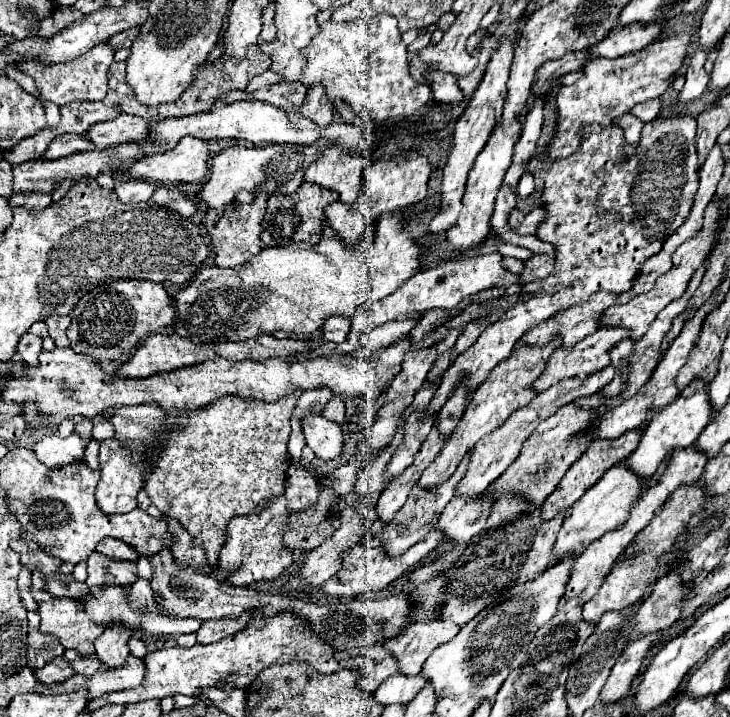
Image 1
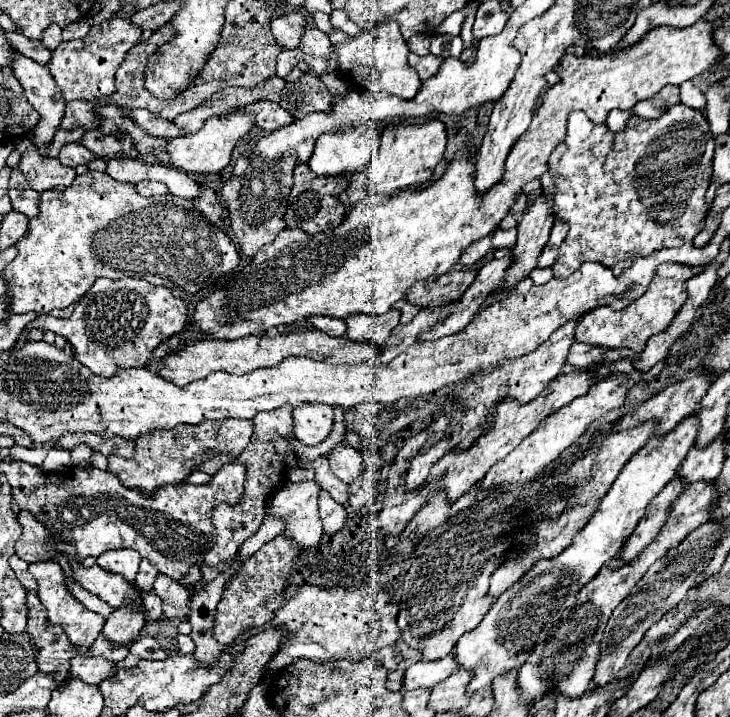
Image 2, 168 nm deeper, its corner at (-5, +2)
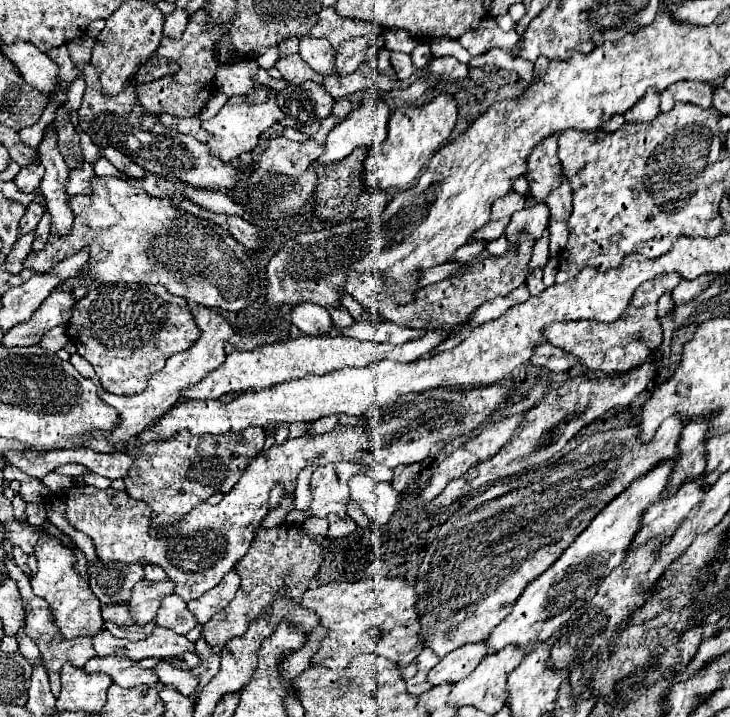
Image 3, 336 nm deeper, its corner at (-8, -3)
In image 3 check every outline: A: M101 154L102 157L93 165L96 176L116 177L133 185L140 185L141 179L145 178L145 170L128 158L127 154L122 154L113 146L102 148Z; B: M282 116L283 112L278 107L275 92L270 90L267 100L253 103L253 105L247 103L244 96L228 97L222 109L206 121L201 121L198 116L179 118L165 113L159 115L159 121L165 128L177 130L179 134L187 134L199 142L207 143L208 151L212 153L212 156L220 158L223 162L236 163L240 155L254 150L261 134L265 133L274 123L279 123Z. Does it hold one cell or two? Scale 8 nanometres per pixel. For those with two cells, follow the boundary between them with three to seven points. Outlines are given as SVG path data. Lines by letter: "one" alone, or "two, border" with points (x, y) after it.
A: two, border (102, 157), (105, 157), (125, 175), (140, 179)
B: two, border (201, 121), (200, 125), (210, 134), (207, 143)

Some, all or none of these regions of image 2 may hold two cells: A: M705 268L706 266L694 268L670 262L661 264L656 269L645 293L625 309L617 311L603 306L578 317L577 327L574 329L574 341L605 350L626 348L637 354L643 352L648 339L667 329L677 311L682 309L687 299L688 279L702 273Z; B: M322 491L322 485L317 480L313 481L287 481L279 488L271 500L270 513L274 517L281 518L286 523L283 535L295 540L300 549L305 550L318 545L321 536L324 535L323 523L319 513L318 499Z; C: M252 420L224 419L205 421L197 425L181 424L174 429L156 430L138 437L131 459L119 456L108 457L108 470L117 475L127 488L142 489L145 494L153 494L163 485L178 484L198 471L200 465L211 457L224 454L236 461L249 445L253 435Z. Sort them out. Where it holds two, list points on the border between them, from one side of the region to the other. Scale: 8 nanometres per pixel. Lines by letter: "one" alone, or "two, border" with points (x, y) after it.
A: one
B: one
C: one

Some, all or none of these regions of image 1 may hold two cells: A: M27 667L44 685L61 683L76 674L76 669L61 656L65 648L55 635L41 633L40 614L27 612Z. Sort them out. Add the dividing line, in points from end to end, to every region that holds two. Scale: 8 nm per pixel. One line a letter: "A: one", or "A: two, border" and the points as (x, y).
A: two, border (60, 656), (52, 658), (41, 667), (33, 670)

